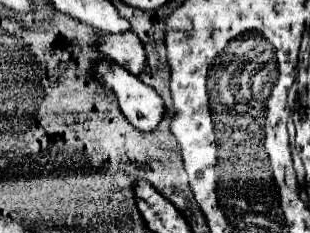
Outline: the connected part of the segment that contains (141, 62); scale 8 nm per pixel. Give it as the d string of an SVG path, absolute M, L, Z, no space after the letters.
M134 32L98 34L98 50L106 52L106 56L134 76L140 76L146 68L146 50Z

